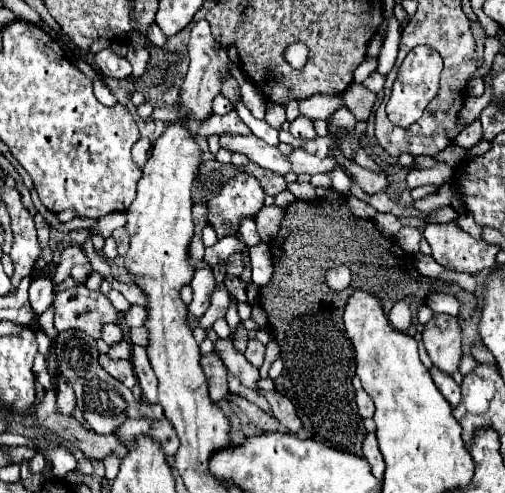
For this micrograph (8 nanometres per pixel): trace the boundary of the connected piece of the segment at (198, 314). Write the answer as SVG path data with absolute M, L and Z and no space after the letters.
M198 268L194 272L194 278L190 282L190 286L194 288L194 300L188 306L190 314L194 318L202 318L204 312L210 306L210 294L214 292L214 274L210 268Z

